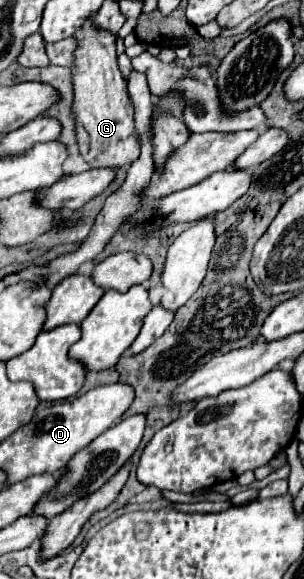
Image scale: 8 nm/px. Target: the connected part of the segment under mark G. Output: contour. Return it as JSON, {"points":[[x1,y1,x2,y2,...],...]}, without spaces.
{"points":[[86,18,80,28,82,38,74,50,74,102,72,116,76,120,76,142,82,158,90,168,122,168,140,154,132,130,132,104,128,102,126,82,116,62,116,36,110,30,94,26,94,18]]}

